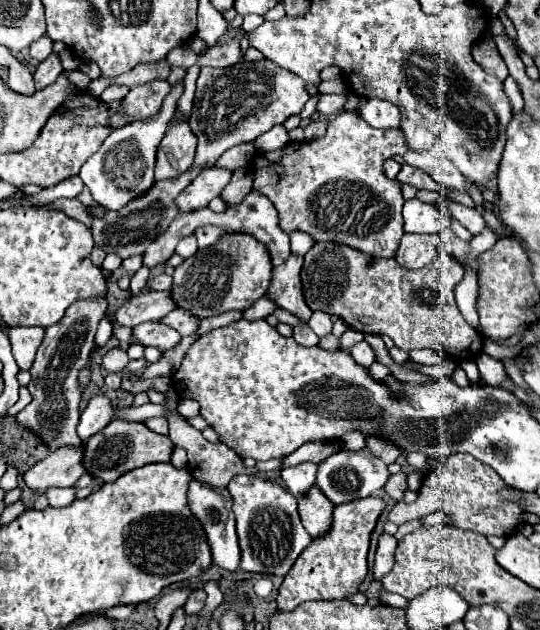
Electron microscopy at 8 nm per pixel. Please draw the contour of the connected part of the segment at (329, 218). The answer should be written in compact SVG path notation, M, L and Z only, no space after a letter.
M341 112L337 118L329 122L325 138L317 142L289 142L287 146L275 152L257 154L251 166L251 172L255 176L253 188L265 194L275 204L279 212L279 226L287 234L293 230L303 230L311 234L315 242L339 242L377 258L393 258L403 238L403 194L401 184L397 180L385 178L383 162L395 154L403 156L407 164L419 166L421 170L435 176L435 180L443 188L449 188L453 192L467 192L463 174L451 162L447 162L447 158L433 156L431 152L409 150L401 130L375 130L373 126L367 126L367 122L363 122L363 118L359 118L357 112Z

